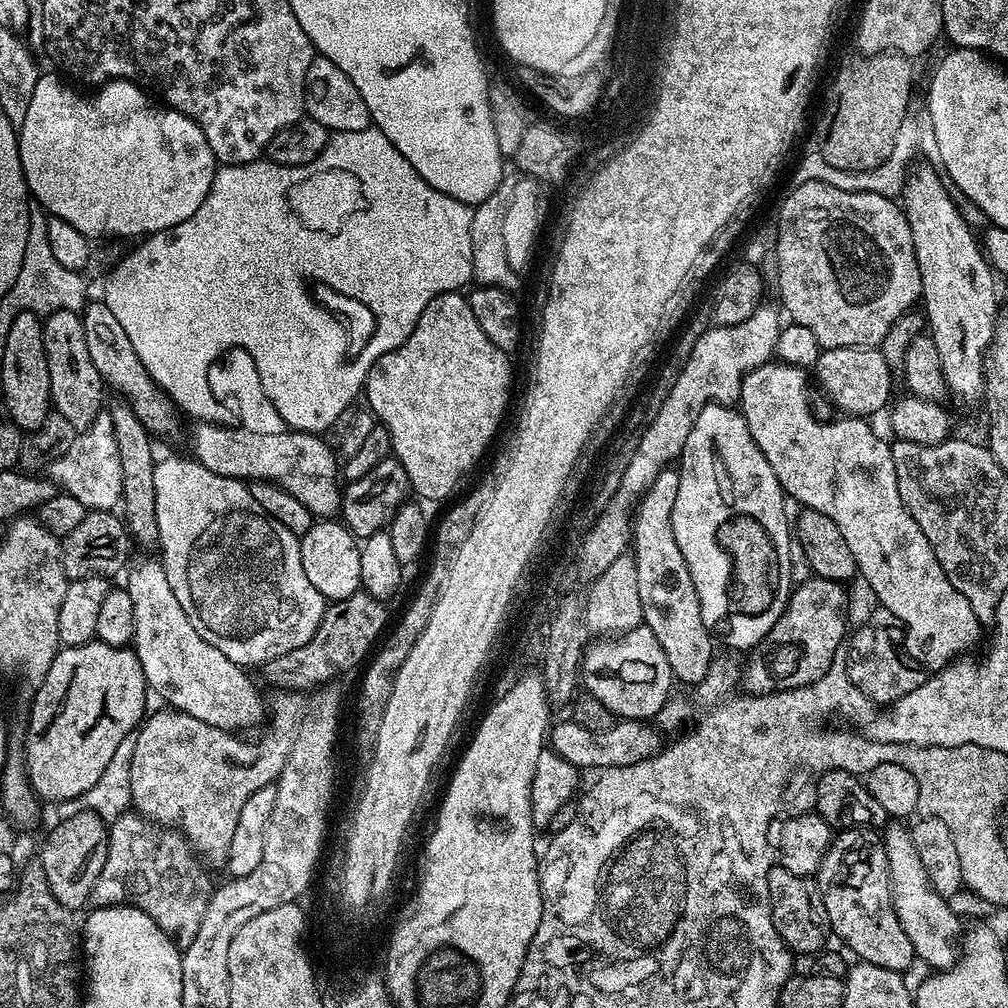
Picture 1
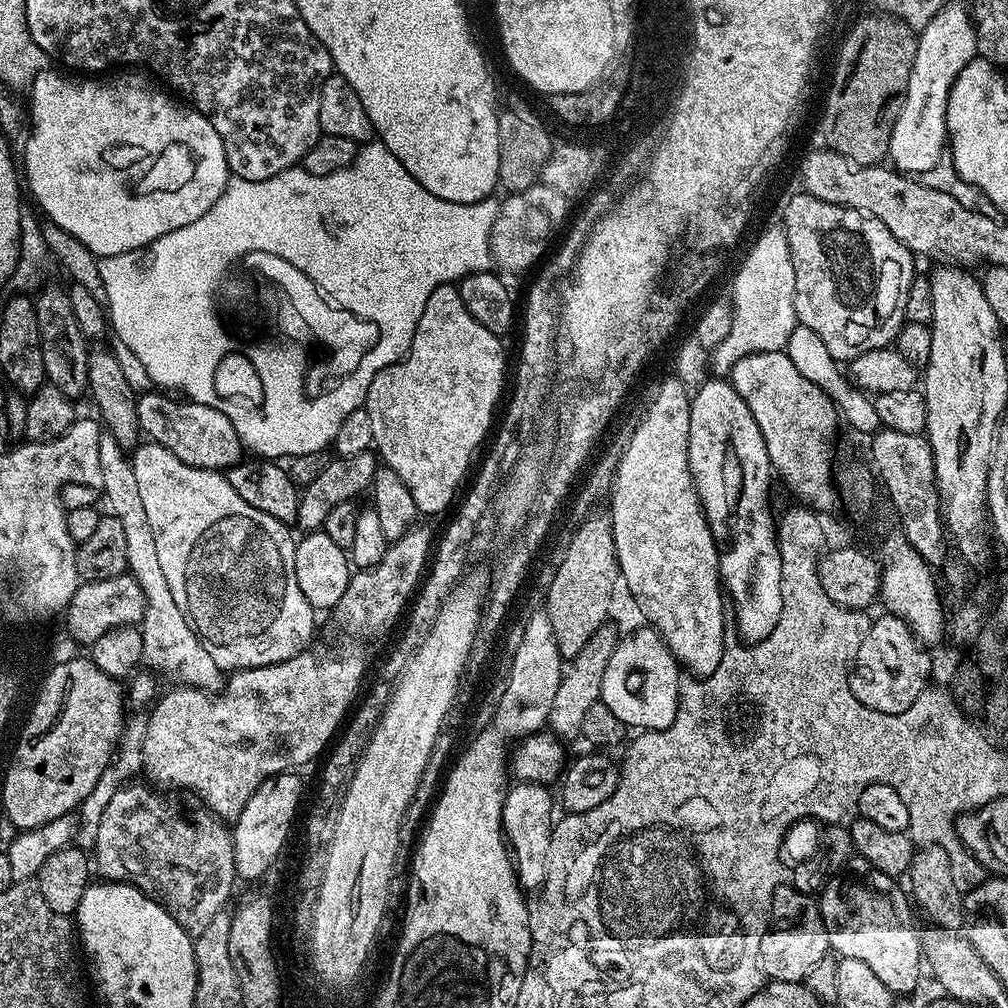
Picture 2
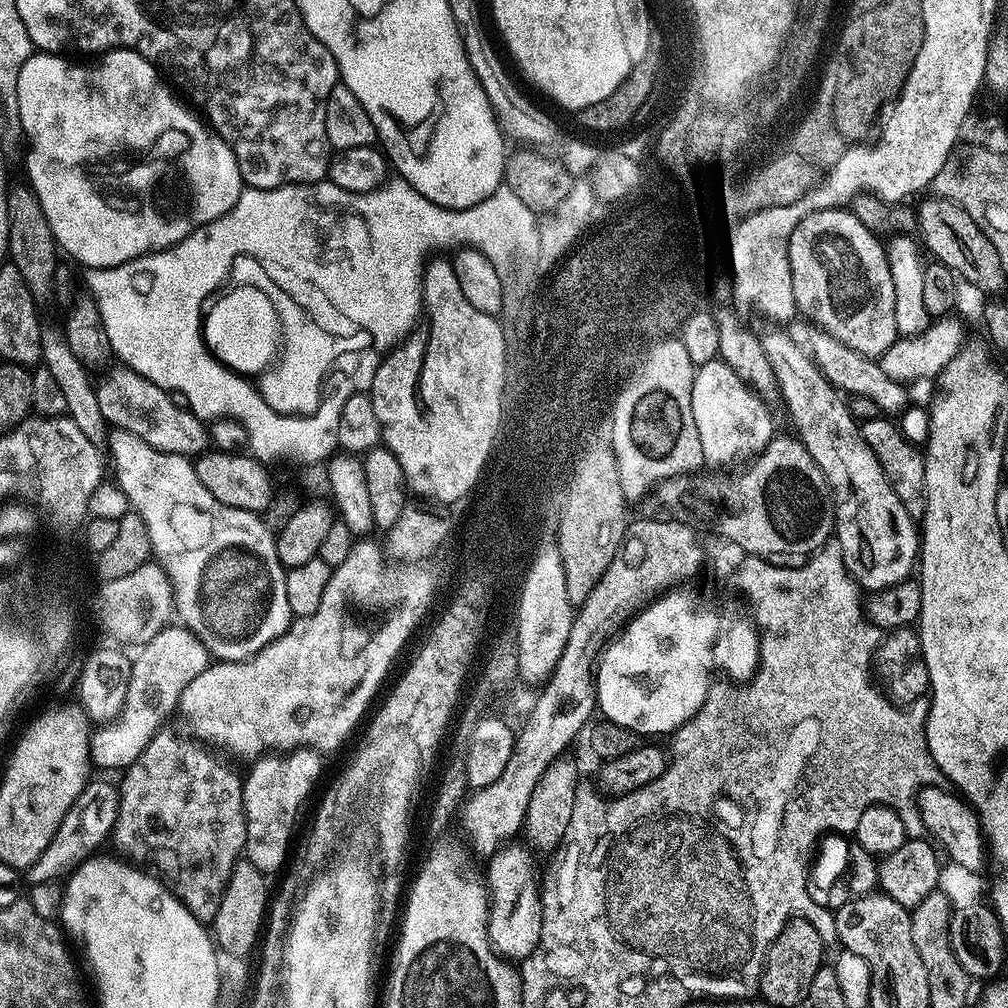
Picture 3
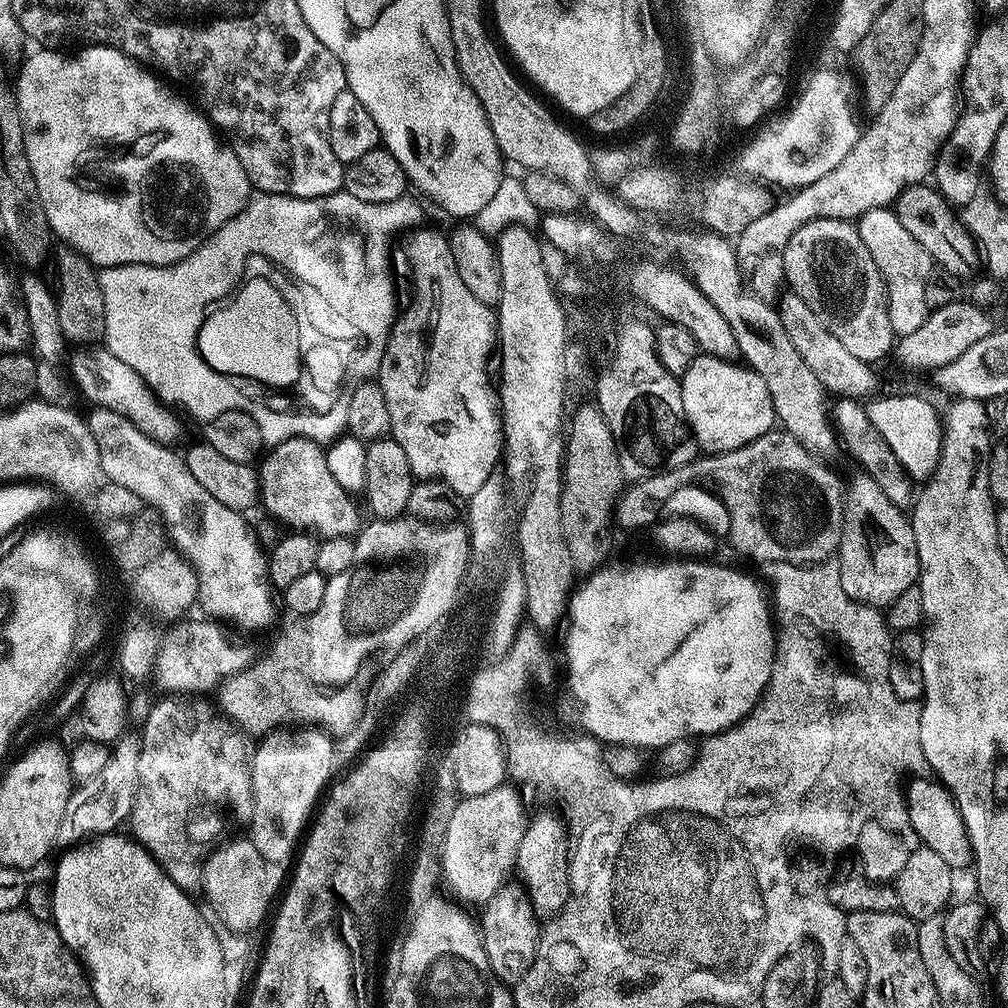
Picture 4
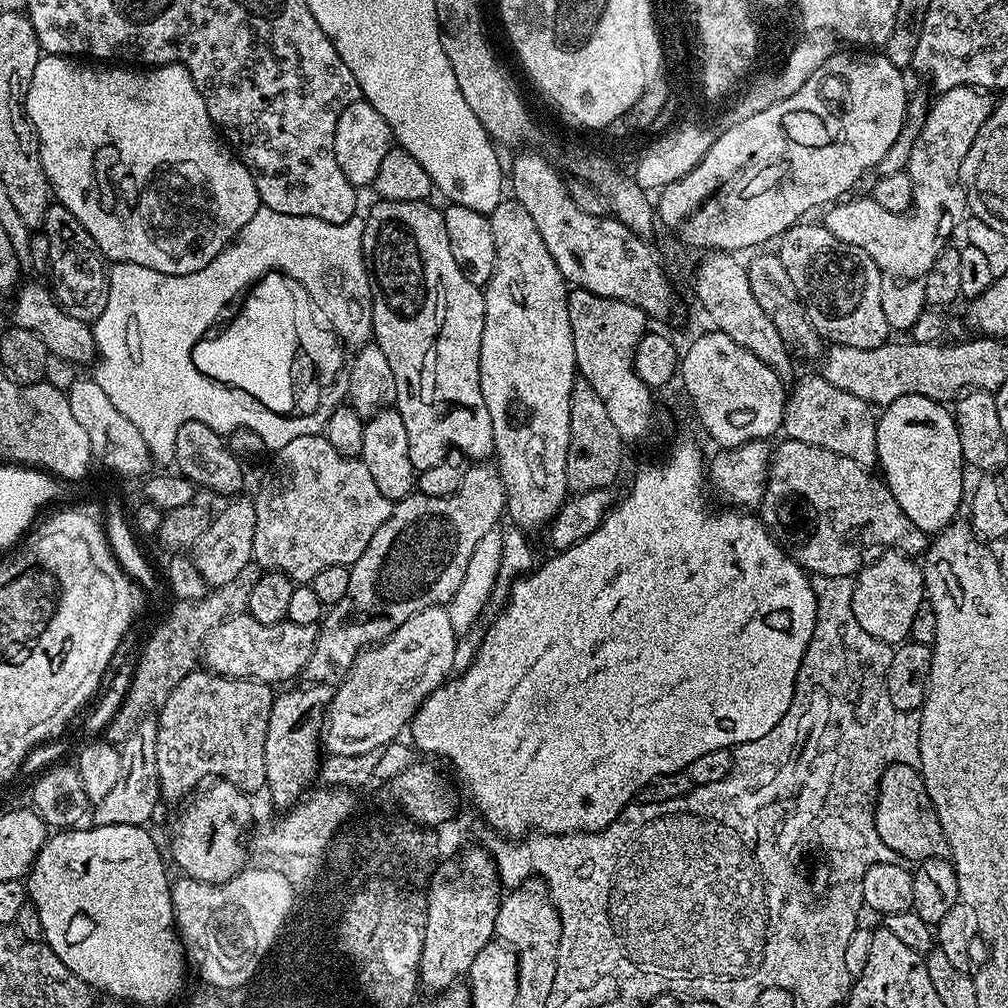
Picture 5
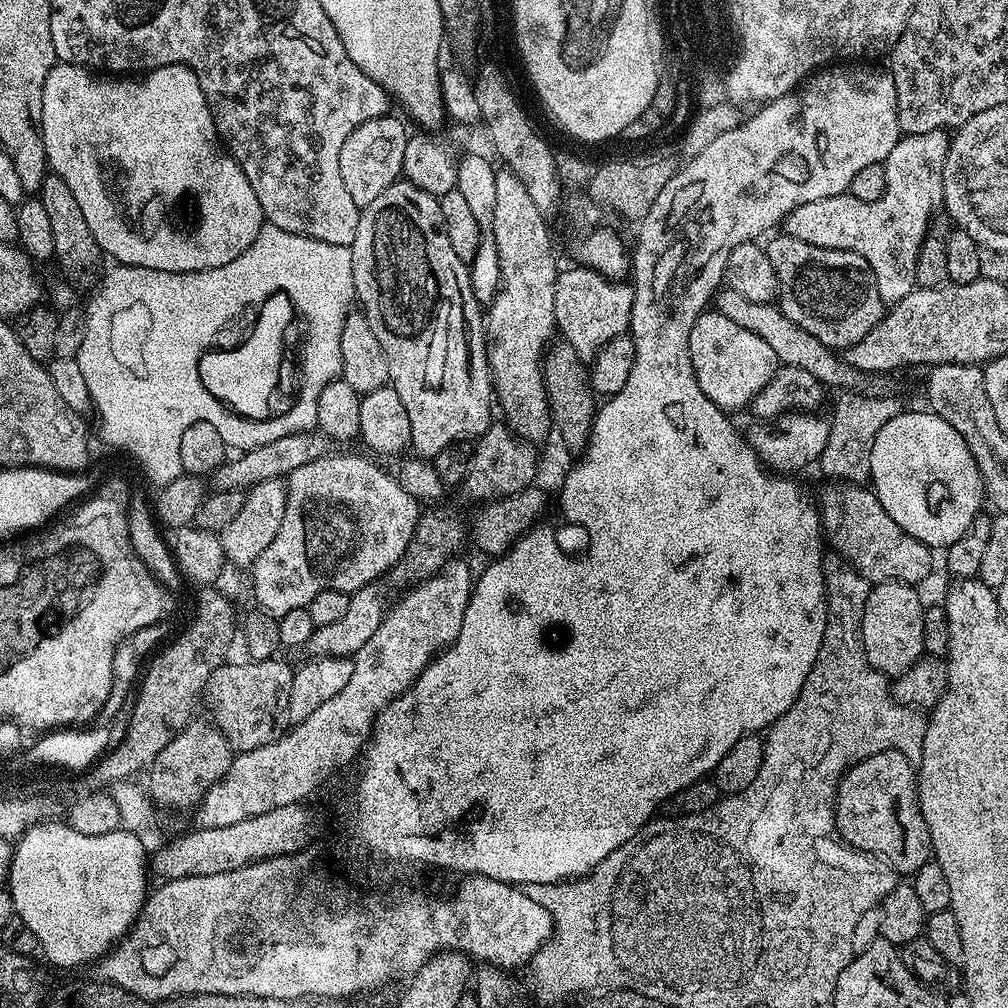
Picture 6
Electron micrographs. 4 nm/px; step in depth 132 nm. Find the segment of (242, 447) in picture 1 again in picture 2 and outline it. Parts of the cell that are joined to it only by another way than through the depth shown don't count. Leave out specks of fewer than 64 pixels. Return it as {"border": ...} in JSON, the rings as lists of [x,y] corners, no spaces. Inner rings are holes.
{"border":[[[141,391],[136,398],[140,431],[151,443],[160,444],[166,450],[170,450],[170,454],[174,454],[174,458],[178,458],[187,464],[192,464],[195,468],[227,470],[231,468],[232,465],[240,463],[242,459],[240,435],[236,433],[236,428],[231,425],[230,420],[222,410],[211,408],[205,404],[185,402],[183,399],[180,399],[181,401],[164,400],[165,393],[163,391],[152,391],[156,392],[143,393]]]}

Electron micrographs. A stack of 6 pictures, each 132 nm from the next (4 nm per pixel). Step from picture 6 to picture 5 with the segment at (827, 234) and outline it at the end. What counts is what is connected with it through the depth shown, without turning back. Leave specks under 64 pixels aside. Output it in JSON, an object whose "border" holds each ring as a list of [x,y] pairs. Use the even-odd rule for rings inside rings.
{"border":[[[955,88],[939,93],[936,101],[930,104],[920,125],[918,133],[919,143],[913,147],[906,165],[908,177],[912,180],[912,207],[907,212],[891,212],[882,210],[875,200],[852,200],[837,203],[829,207],[822,217],[824,227],[829,228],[842,242],[858,246],[874,258],[882,278],[882,311],[886,314],[889,329],[907,333],[918,322],[918,318],[926,310],[926,278],[934,266],[934,260],[940,252],[949,247],[952,231],[961,224],[969,211],[968,194],[960,183],[960,167],[970,150],[974,146],[974,138],[978,138],[978,130],[986,122],[986,118],[994,107],[993,97],[978,88]]]}

